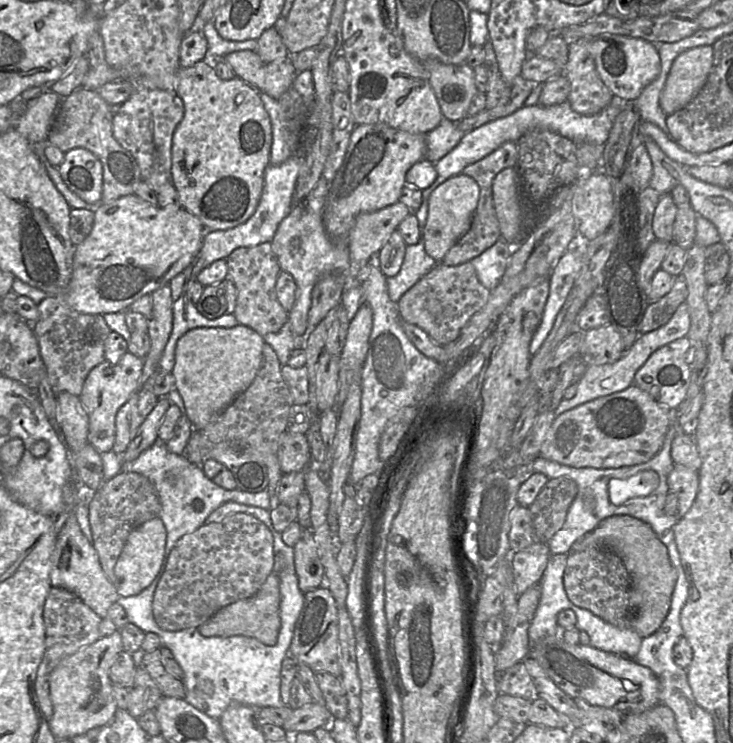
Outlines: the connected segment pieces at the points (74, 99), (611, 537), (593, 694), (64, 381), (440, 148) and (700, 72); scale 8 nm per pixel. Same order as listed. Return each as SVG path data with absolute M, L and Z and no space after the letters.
M80 87L63 98L48 134L49 143L63 152L73 148L85 148L100 160L103 167L101 202L110 202L121 196L134 194L136 185L142 180L134 156L113 136L114 112L111 105L96 90Z
M613 515L604 518L590 532L584 534L575 541L571 551L582 551L587 548L607 549L622 560L630 578L630 628L632 628L642 638L655 633L662 623L671 607L672 594L677 582L677 572L673 567L669 555L666 553L667 547L660 541L651 526L646 522L630 515Z
M561 634L548 635L540 639L530 650L528 657L534 658L545 670L553 682L571 698L581 698L589 704L603 706L622 713L642 713L660 703L659 681L648 667L635 662L633 658L604 652L590 645L570 645Z
M47 296L38 305L39 319L32 325L46 375L53 392L79 396L92 368L105 360L105 340L111 329L103 315L84 314L65 305L60 297Z
M443 118L435 129L425 135L425 159L436 163L458 145L464 134L453 121Z
M711 45L690 48L675 58L659 98L659 105L667 116L684 108L698 95L712 64Z

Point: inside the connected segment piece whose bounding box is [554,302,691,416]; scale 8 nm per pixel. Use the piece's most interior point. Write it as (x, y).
(598, 380)

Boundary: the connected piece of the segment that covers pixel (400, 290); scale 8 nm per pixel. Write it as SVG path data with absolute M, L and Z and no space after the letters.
M422 239L415 245L407 246L399 273L394 277L387 277L390 299L398 303L401 297L436 264L437 261L426 253Z

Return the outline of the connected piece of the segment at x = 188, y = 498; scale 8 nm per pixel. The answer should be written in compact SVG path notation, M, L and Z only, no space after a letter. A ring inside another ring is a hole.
M159 439L148 449L144 450L137 459L123 463L121 471L135 472L147 477L154 485L161 504L159 518L162 520L166 530L166 553L170 553L178 538L192 533L201 525L205 519L226 502L237 502L263 509L270 510L276 503L267 490L256 493L241 491L239 489L227 490L215 484L202 471L201 466L193 464L182 454L170 452L166 442ZM200 499L203 506L195 510L193 501Z

